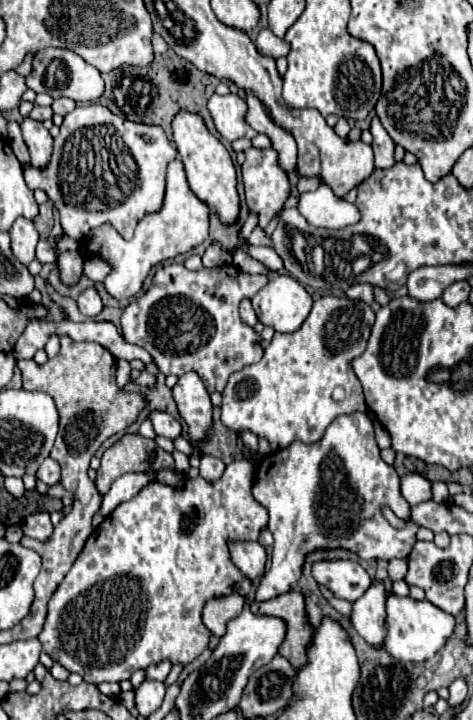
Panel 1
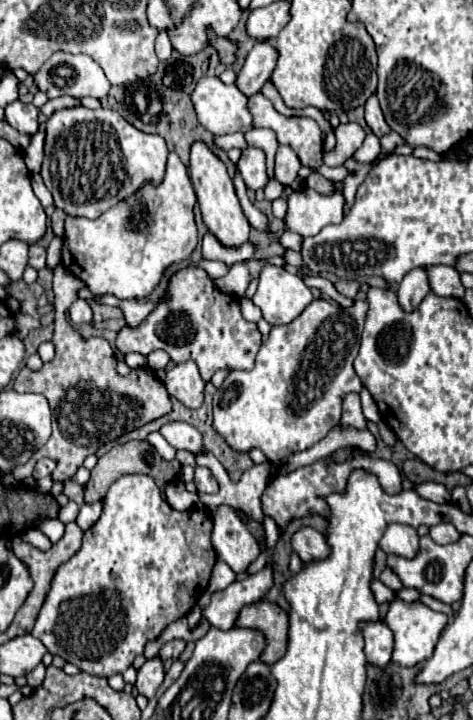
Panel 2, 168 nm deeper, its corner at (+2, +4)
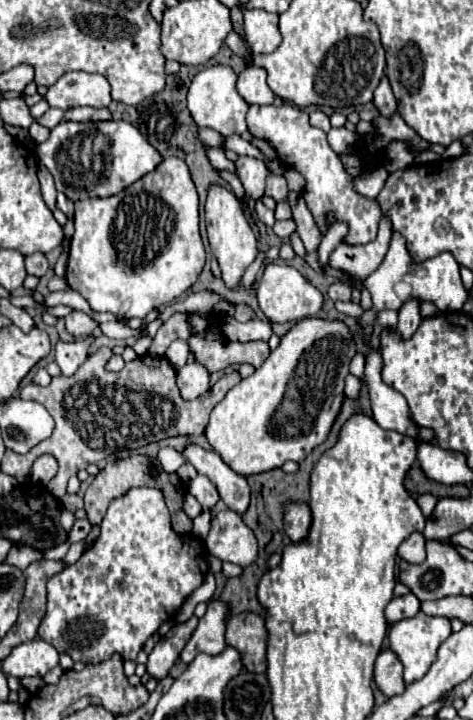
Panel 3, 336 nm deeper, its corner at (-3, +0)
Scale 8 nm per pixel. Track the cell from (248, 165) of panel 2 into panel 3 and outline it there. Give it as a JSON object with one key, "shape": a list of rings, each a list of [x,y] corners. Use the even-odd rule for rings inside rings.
{"shape":[[[239,157],[235,161],[235,175],[241,179],[245,187],[245,195],[249,199],[261,199],[265,193],[265,179],[269,169],[261,159],[255,157]]]}

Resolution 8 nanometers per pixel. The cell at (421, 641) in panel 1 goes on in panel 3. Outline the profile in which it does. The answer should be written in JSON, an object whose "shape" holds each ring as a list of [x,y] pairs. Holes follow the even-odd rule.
{"shape":[[[419,611],[415,617],[411,619],[403,619],[397,625],[393,625],[389,629],[389,647],[391,651],[401,659],[403,667],[405,667],[405,683],[413,683],[417,679],[421,679],[429,667],[437,661],[437,649],[441,647],[441,643],[451,635],[451,623],[445,617],[429,617],[423,611]]]}

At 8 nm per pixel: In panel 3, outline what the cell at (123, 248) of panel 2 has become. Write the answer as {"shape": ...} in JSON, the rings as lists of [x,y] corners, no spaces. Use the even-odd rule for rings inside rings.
{"shape":[[[163,159],[149,175],[117,195],[75,203],[75,235],[69,251],[67,285],[77,289],[97,313],[109,311],[121,319],[145,319],[155,307],[171,303],[191,289],[203,265],[205,247],[199,235],[199,197],[183,159]]]}

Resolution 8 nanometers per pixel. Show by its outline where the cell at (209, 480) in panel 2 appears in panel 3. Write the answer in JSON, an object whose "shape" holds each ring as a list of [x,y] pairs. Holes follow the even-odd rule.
{"shape":[[[197,475],[197,477],[189,483],[189,493],[201,503],[203,509],[211,509],[211,507],[219,501],[217,489],[215,489],[213,483],[209,481],[209,477],[205,477],[205,475]]]}

